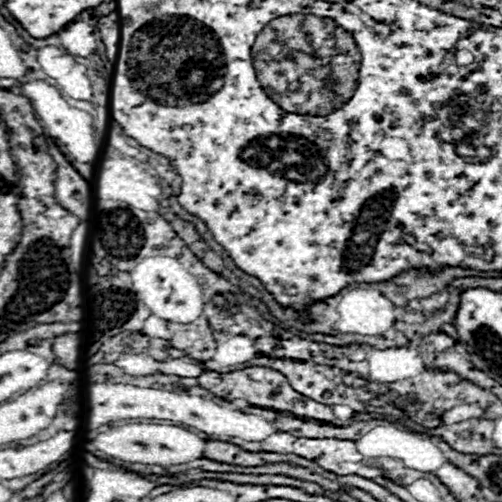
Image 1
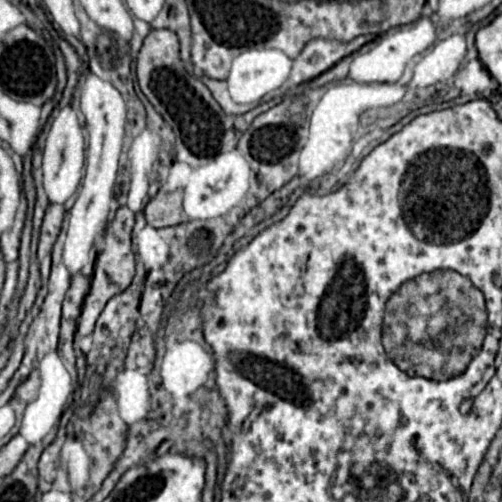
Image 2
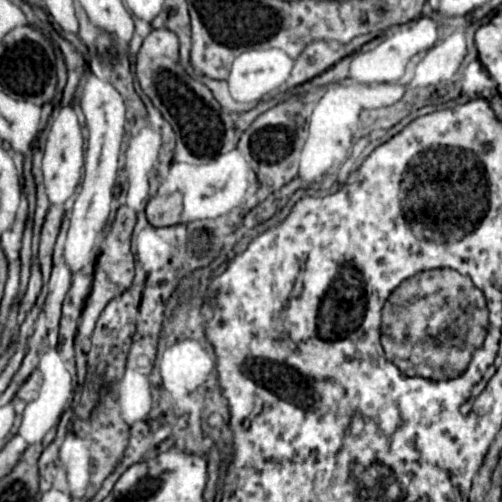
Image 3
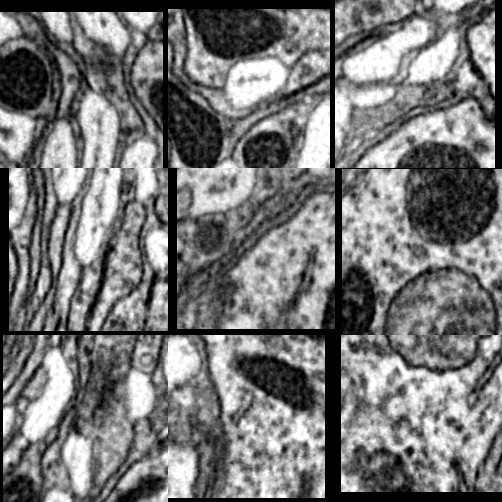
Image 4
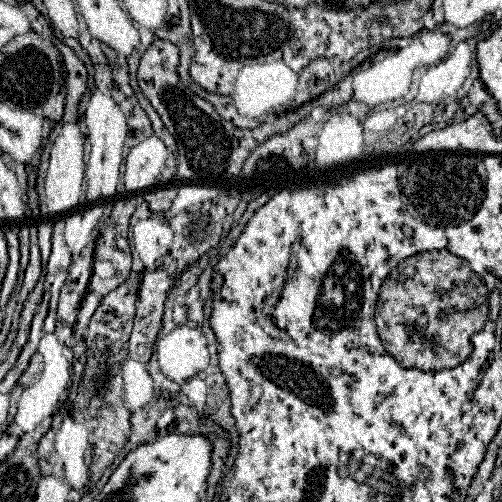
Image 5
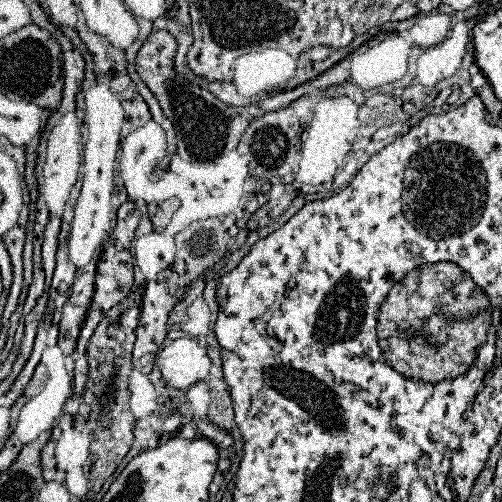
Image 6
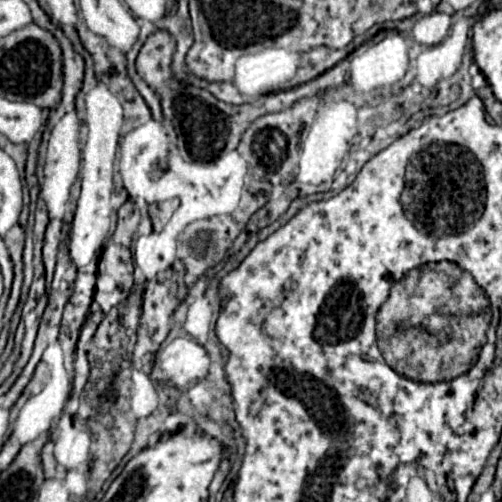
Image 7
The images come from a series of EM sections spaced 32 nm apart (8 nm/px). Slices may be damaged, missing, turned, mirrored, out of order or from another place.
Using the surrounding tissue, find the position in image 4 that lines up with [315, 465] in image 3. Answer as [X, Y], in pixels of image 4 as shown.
[304, 461]

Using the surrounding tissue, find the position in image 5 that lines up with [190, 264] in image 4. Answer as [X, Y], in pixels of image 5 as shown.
[179, 257]

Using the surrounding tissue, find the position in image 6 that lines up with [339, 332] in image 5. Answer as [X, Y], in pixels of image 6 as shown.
[341, 343]

